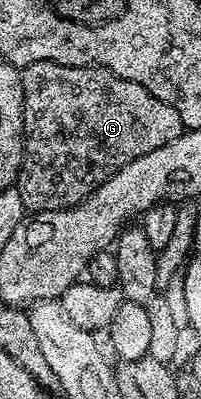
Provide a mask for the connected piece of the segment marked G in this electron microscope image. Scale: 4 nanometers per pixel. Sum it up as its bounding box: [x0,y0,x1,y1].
[16,60,184,213]

